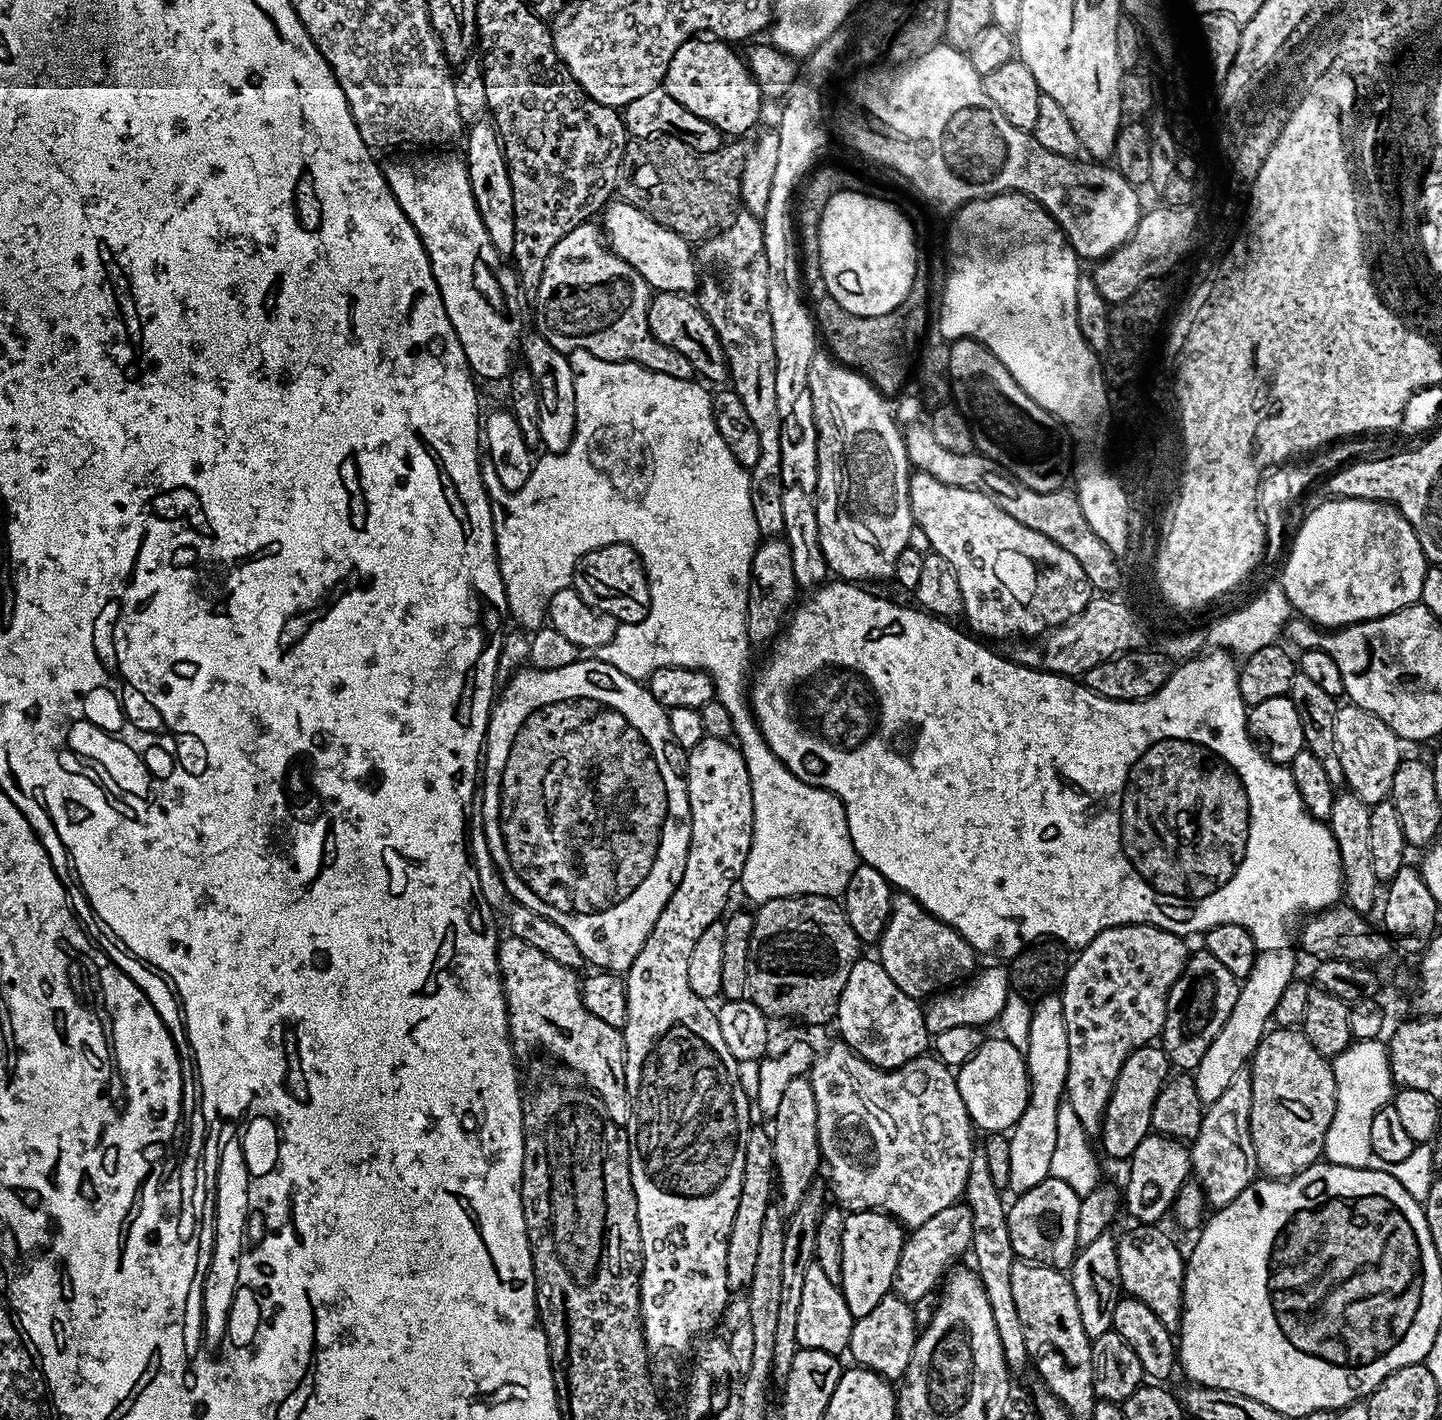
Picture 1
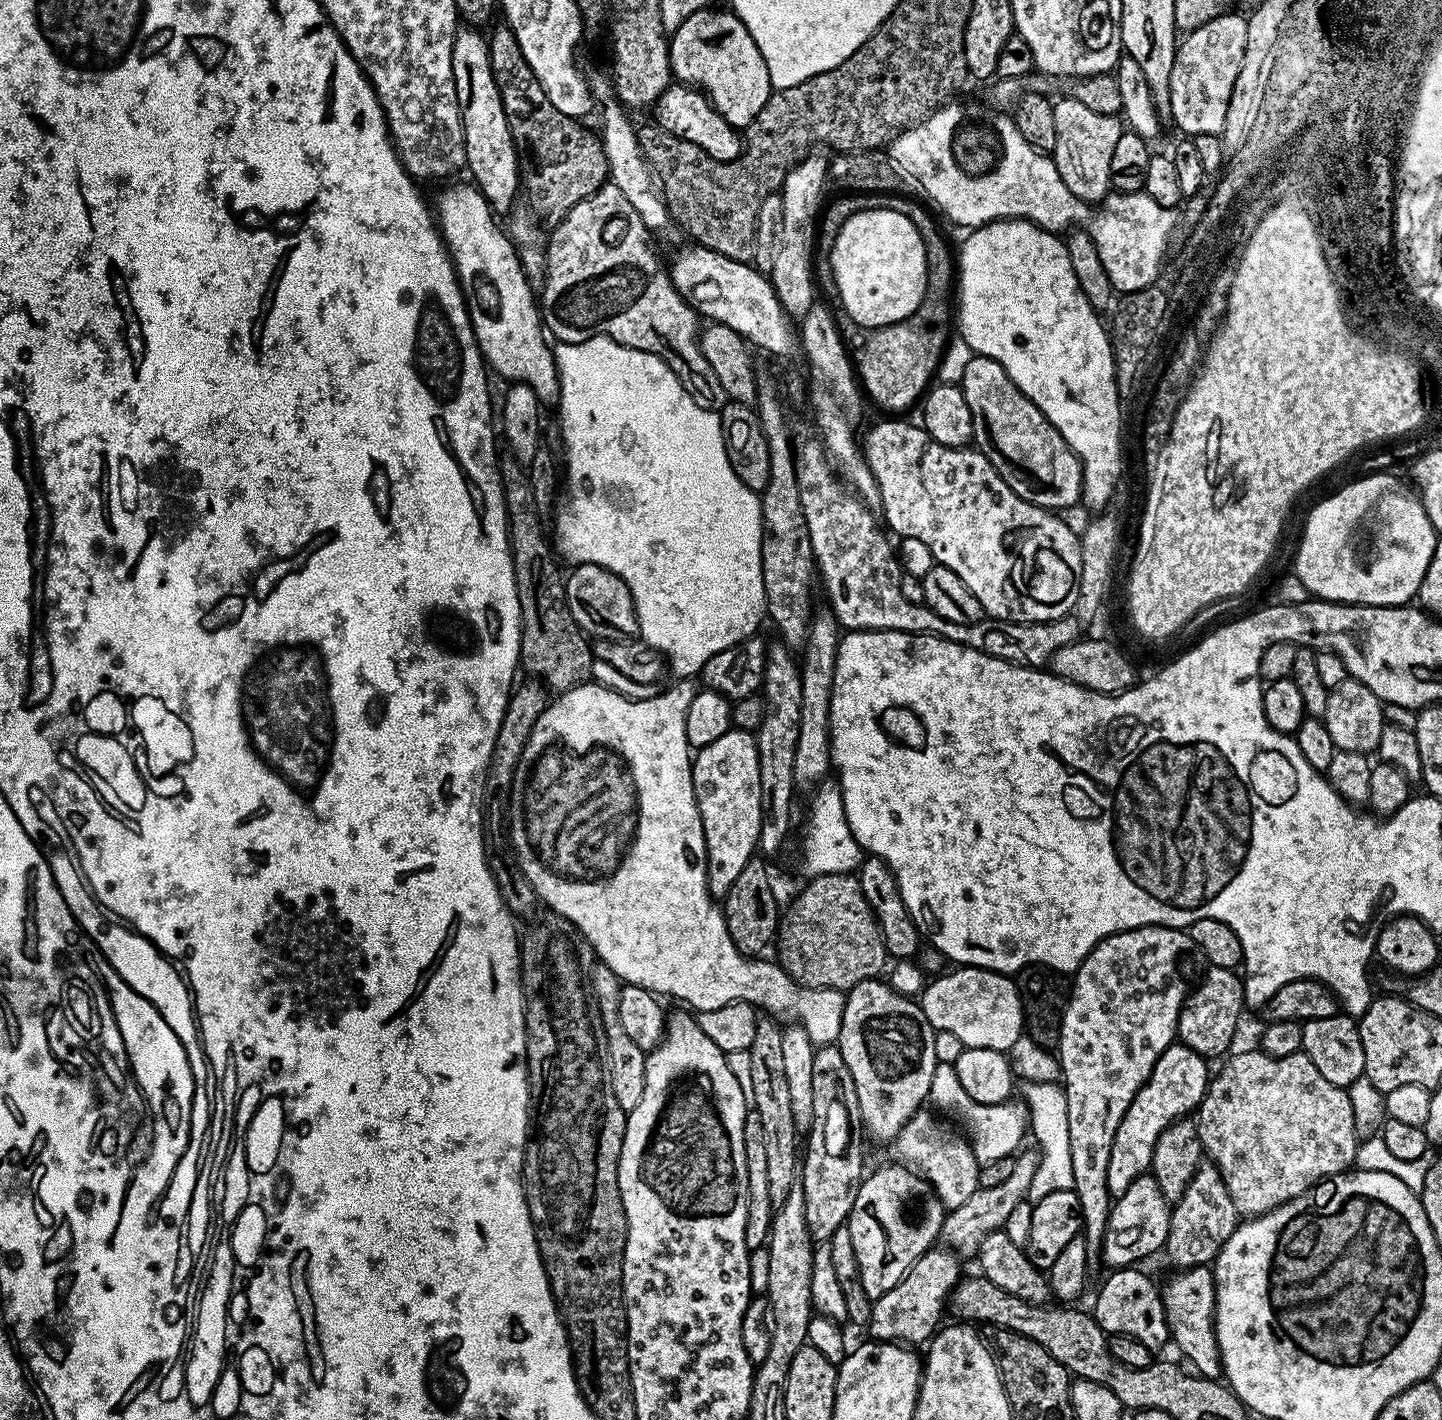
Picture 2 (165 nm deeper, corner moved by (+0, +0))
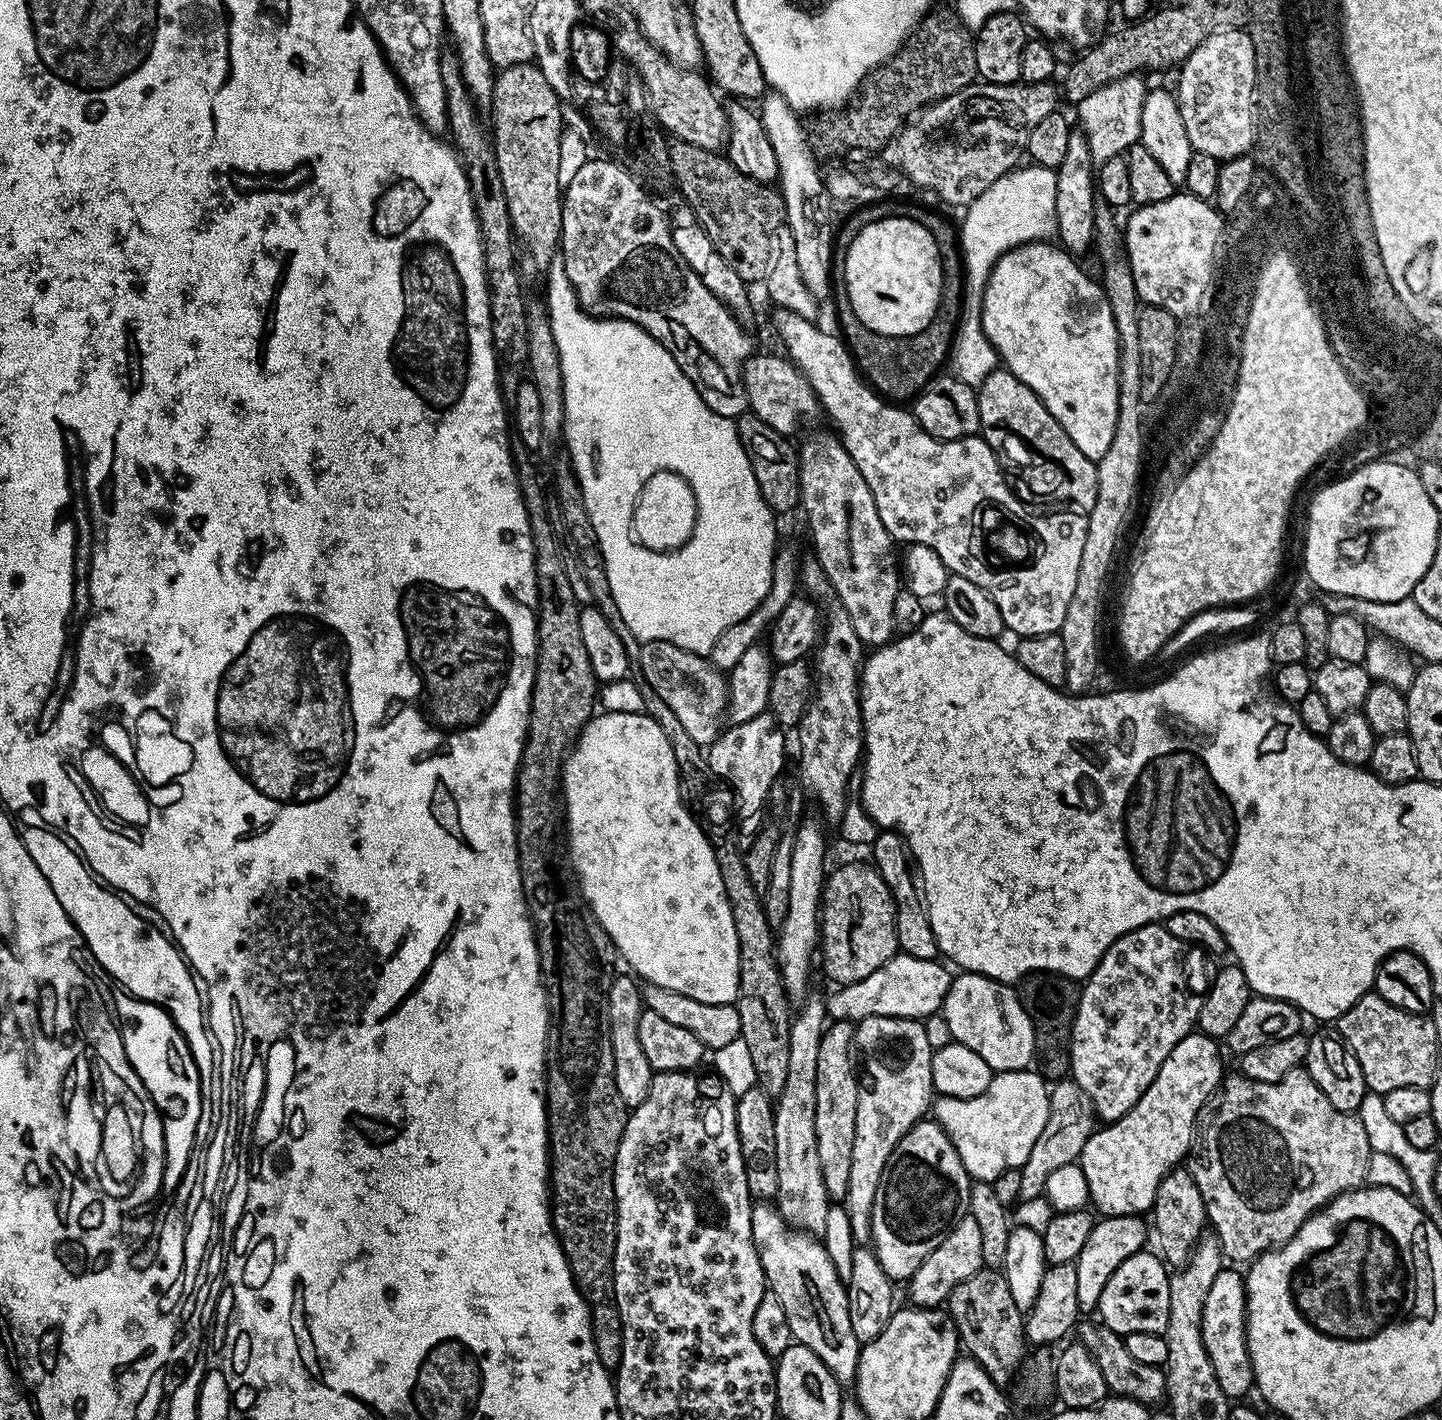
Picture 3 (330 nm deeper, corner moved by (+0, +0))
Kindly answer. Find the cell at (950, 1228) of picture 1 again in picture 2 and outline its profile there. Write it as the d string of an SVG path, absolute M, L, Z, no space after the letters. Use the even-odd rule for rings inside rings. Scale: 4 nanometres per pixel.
M1035 1151L1023 1152L1016 1156L1014 1171L1006 1182L998 1186L977 1188L974 1194L970 1194L970 1198L966 1198L966 1202L962 1202L962 1206L951 1209L945 1215L944 1225L940 1227L940 1240L945 1249L955 1252L960 1258L975 1257L982 1246L982 1238L986 1238L986 1234L1003 1229L1006 1218L1013 1213L1014 1206L1026 1200L1030 1182L1034 1178L1036 1168L1040 1165L1039 1155Z

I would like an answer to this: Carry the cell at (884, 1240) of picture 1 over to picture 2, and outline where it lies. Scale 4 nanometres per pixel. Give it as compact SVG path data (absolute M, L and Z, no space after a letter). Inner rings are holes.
M891 1163L877 1172L869 1171L861 1179L846 1225L854 1241L862 1290L866 1290L871 1300L893 1288L912 1263L940 1240L940 1227L946 1215L944 1203L936 1197L932 1183L903 1163Z

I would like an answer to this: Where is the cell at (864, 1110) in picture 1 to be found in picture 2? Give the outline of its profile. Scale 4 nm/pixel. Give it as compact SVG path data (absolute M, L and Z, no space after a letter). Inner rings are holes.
M921 1110L904 1123L894 1141L895 1159L911 1166L932 1183L936 1197L944 1203L945 1209L951 1210L962 1206L962 1202L966 1202L966 1198L970 1198L970 1194L974 1194L980 1187L981 1164L976 1160L969 1141L963 1135L960 1137L947 1124L947 1119L933 1115L927 1110Z

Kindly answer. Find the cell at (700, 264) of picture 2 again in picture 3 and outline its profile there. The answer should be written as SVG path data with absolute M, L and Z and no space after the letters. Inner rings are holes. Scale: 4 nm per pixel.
M776 308L773 313L772 324L776 327L781 342L784 343L785 350L783 349L783 351L786 353L787 359L791 360L810 382L819 407L832 419L833 426L831 425L831 427L838 433L844 449L850 454L850 458L854 458L854 466L858 466L858 470L862 470L862 478L866 478L866 486L870 486L870 494L874 494L874 506L878 506L878 518L882 518L882 526L886 526L886 530L892 535L893 541L904 546L909 544L930 546L930 550L934 550L934 554L938 554L938 558L942 558L942 562L951 575L970 578L970 582L974 582L974 586L982 586L982 590L986 590L986 594L990 594L990 598L994 598L994 602L998 602L998 610L1002 610L1004 626L1009 633L1017 632L1017 637L1023 638L1059 632L1062 622L1066 618L1066 606L1070 606L1070 598L1074 598L1074 586L1078 582L1078 566L1082 566L1082 545L1086 543L1086 530L1088 529L1087 515L1071 510L1052 510L1049 511L1052 512L1049 516L1031 516L1028 512L1016 513L1018 497L1010 487L1004 469L1000 467L999 460L992 453L992 447L984 441L983 436L977 434L961 440L934 438L917 422L911 411L903 412L900 406L881 398L869 387L865 377L858 371L858 365L847 343L835 331L833 331L834 333L823 332L818 326L819 323L802 318L785 308Z

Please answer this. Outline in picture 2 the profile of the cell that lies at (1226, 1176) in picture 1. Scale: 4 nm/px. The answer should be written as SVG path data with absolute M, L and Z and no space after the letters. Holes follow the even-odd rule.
M1201 1163L1190 1180L1190 1186L1186 1186L1186 1194L1182 1194L1182 1198L1171 1205L1166 1253L1180 1270L1211 1265L1230 1234L1234 1234L1237 1223L1234 1198L1230 1198L1230 1190L1226 1190L1222 1174L1215 1164Z

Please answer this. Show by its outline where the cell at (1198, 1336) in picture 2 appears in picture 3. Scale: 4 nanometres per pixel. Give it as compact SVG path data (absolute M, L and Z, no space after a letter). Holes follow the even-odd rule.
M1226 1266L1218 1274L1218 1278L1214 1278L1214 1286L1210 1286L1210 1294L1206 1294L1206 1306L1204 1307L1204 1317L1202 1318L1202 1342L1206 1342L1206 1354L1210 1354L1210 1366L1214 1366L1214 1378L1218 1378L1218 1386L1222 1386L1222 1394L1228 1396L1229 1401L1236 1402L1239 1396L1244 1396L1254 1388L1252 1378L1252 1363L1250 1362L1250 1354L1248 1353L1248 1289L1246 1280L1243 1275L1240 1276L1235 1272L1235 1267Z

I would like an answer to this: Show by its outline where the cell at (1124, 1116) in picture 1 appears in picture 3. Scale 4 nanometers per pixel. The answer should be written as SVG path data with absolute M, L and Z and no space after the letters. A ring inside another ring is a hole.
M1193 1031L1170 1054L1158 1070L1154 1082L1122 1118L1097 1127L1082 1146L1079 1166L1086 1174L1088 1199L1101 1217L1138 1216L1151 1213L1158 1186L1167 1172L1189 1155L1196 1115L1204 1103L1219 1089L1226 1069L1220 1061L1220 1048L1215 1039Z

